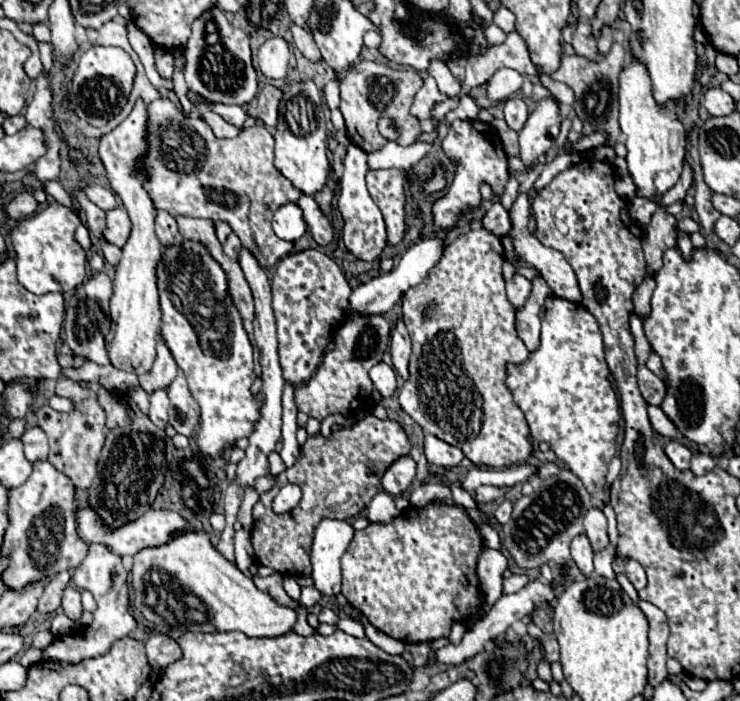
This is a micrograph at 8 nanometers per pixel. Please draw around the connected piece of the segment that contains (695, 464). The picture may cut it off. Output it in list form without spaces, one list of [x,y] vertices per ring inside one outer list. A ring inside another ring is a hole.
[[[696,453],[694,457],[692,457],[692,467],[690,467],[690,471],[694,473],[694,475],[704,475],[704,473],[708,473],[708,471],[712,471],[714,469],[714,459],[708,455],[708,453]]]

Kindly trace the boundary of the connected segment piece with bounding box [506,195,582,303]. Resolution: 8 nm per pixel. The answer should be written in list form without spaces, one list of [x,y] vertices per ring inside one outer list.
[[[518,195],[516,201],[512,203],[512,207],[508,209],[508,215],[510,215],[512,227],[510,227],[510,231],[506,235],[512,239],[512,245],[514,245],[514,257],[512,257],[512,261],[514,263],[516,261],[524,261],[530,267],[534,267],[536,271],[540,271],[540,275],[550,285],[550,289],[554,291],[556,297],[568,299],[572,303],[580,303],[582,301],[582,295],[580,295],[580,289],[578,289],[578,283],[576,283],[576,273],[572,271],[572,265],[564,259],[564,255],[560,251],[554,251],[554,249],[544,247],[534,237],[534,233],[530,233],[530,229],[528,229],[528,221],[530,221],[530,201],[528,201],[528,195]]]

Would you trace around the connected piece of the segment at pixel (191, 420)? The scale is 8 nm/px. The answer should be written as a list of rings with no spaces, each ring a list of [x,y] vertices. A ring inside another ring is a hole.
[[[182,373],[168,385],[168,397],[170,397],[170,425],[178,433],[192,437],[194,429],[200,423],[200,409],[198,405],[194,409],[194,397]]]

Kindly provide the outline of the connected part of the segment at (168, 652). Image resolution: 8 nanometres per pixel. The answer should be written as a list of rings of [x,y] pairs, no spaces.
[[[152,631],[146,639],[145,653],[152,667],[152,679],[158,679],[160,675],[164,675],[168,663],[174,663],[176,659],[180,659],[180,645],[168,635]]]

